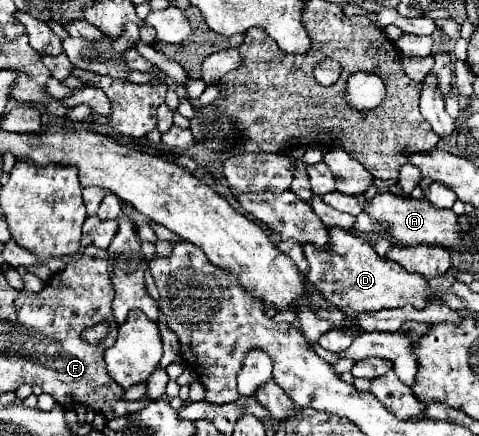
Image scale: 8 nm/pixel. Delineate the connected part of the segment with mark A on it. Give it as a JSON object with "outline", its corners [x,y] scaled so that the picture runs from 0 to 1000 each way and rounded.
{"outline":[[[789,440],[781,454],[768,459],[764,486],[772,491],[777,509],[806,518],[806,532],[839,564],[919,560],[931,569],[965,569],[956,495],[931,477],[927,482],[902,477],[902,468],[894,468],[889,459],[860,459],[860,454],[827,450],[818,440]]]}

